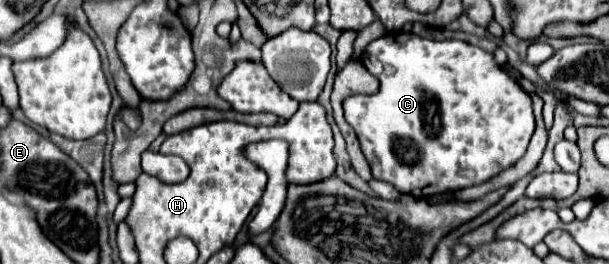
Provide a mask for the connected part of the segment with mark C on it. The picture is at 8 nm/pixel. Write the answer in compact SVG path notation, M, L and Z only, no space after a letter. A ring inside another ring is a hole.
M399 31L399 33L387 33L387 35L371 41L367 45L367 49L363 51L363 55L361 55L361 63L369 69L369 73L373 73L379 79L381 85L379 85L379 91L373 93L373 95L351 95L351 97L347 97L343 101L345 121L355 129L355 133L359 137L359 143L361 143L361 149L363 149L363 155L365 155L369 167L371 167L373 177L379 179L379 181L391 183L397 191L413 195L413 197L419 197L419 199L427 199L427 197L433 197L433 195L443 193L443 191L459 191L459 189L471 187L471 185L479 185L479 183L495 177L497 173L501 173L509 165L513 165L527 151L527 145L529 145L529 141L533 137L533 131L535 131L531 97L519 87L517 81L513 81L493 61L493 57L487 51L477 49L473 45L467 45L463 41L433 41L433 39L417 37L413 33ZM385 67L393 67L393 73L385 75Z

